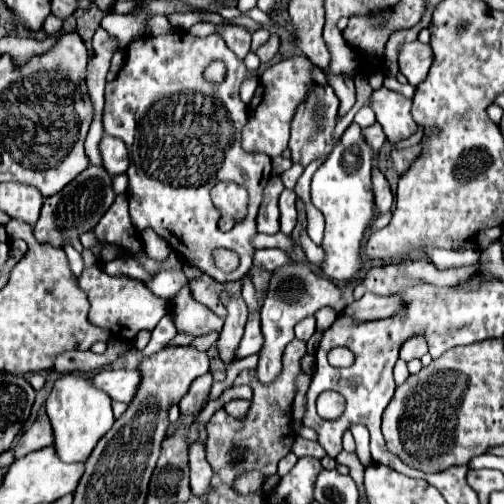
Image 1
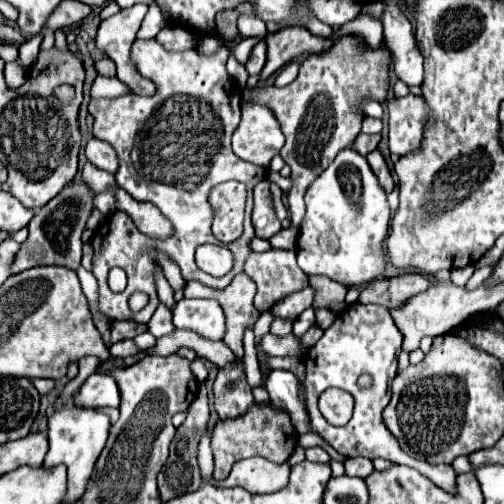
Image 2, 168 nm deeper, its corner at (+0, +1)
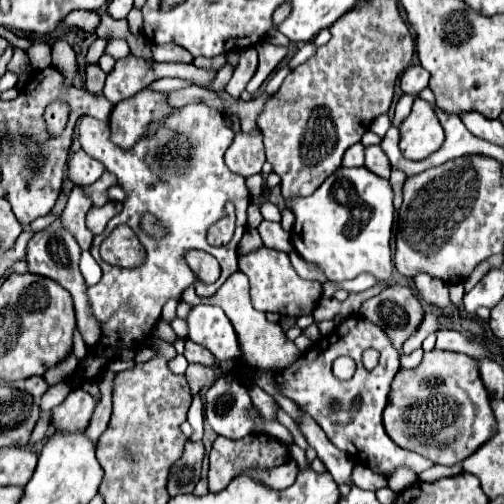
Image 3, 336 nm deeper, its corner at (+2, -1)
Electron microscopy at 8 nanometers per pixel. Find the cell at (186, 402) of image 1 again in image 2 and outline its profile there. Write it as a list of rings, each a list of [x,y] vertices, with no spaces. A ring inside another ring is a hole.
[[[202,383],[198,397],[188,409],[188,417],[184,425],[176,429],[176,437],[172,439],[172,445],[170,445],[170,457],[158,475],[158,489],[160,489],[162,501],[170,501],[174,497],[192,493],[200,487],[200,469],[198,469],[196,455],[198,455],[198,441],[206,431],[206,423],[208,423],[208,391],[206,391],[206,385]]]

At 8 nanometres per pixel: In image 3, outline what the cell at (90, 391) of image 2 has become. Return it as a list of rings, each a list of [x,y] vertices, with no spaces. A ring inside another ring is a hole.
[[[82,387],[72,389],[70,395],[64,399],[64,403],[52,409],[52,423],[56,425],[56,429],[64,429],[64,431],[86,429],[92,411],[98,403],[100,399],[86,393]]]

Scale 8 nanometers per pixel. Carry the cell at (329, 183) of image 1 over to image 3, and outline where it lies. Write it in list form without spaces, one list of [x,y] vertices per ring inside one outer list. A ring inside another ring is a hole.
[[[338,167],[312,195],[300,197],[292,203],[292,211],[296,215],[296,223],[292,227],[292,243],[298,255],[316,265],[330,281],[354,279],[360,273],[370,273],[378,281],[388,281],[392,275],[392,223],[394,223],[394,207],[392,207],[392,187],[388,179],[382,179],[368,171],[366,167]]]

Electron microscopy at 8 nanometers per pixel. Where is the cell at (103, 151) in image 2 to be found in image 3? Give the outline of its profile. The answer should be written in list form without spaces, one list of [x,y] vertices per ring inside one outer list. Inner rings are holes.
[[[82,149],[76,151],[74,155],[70,155],[68,177],[76,185],[92,185],[104,171],[106,171],[106,167],[100,161],[96,161],[90,155],[86,155]]]

